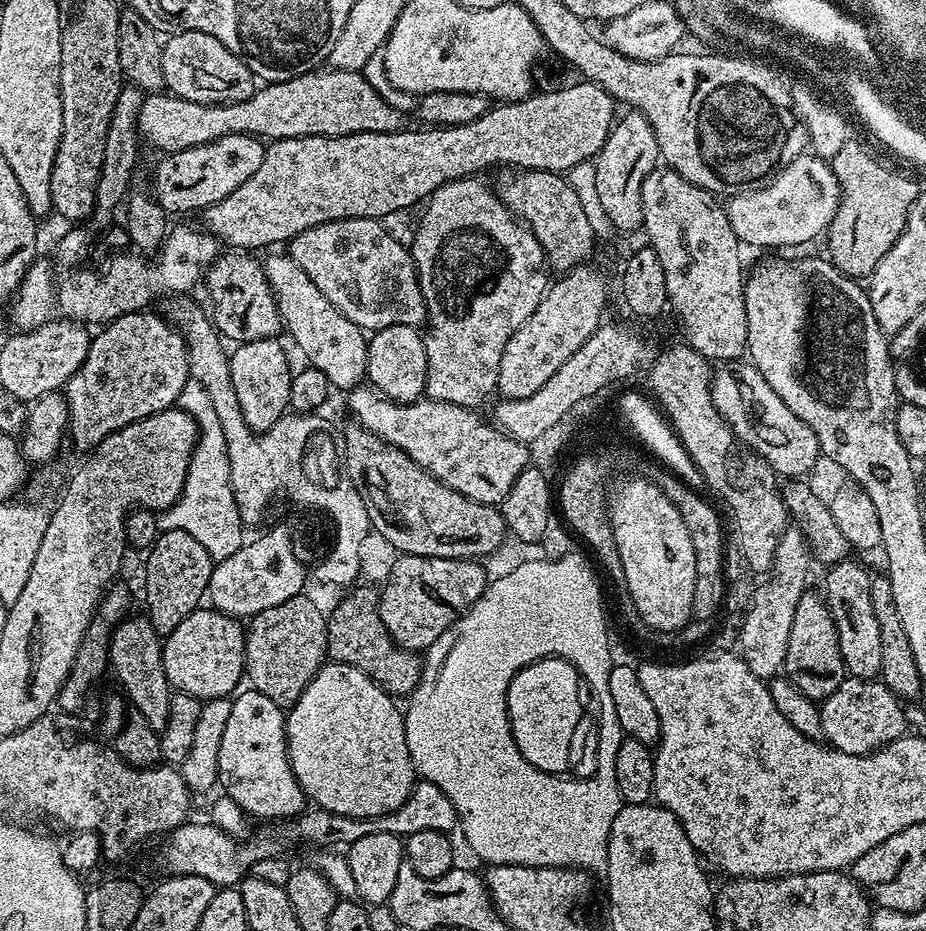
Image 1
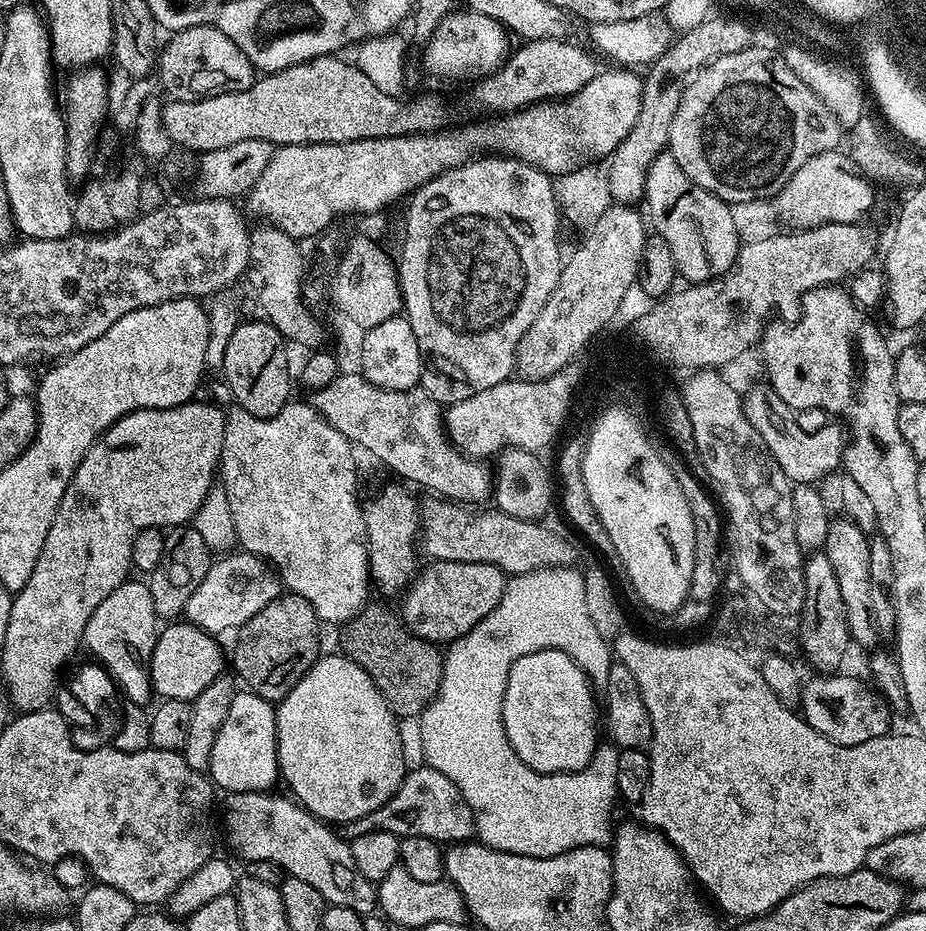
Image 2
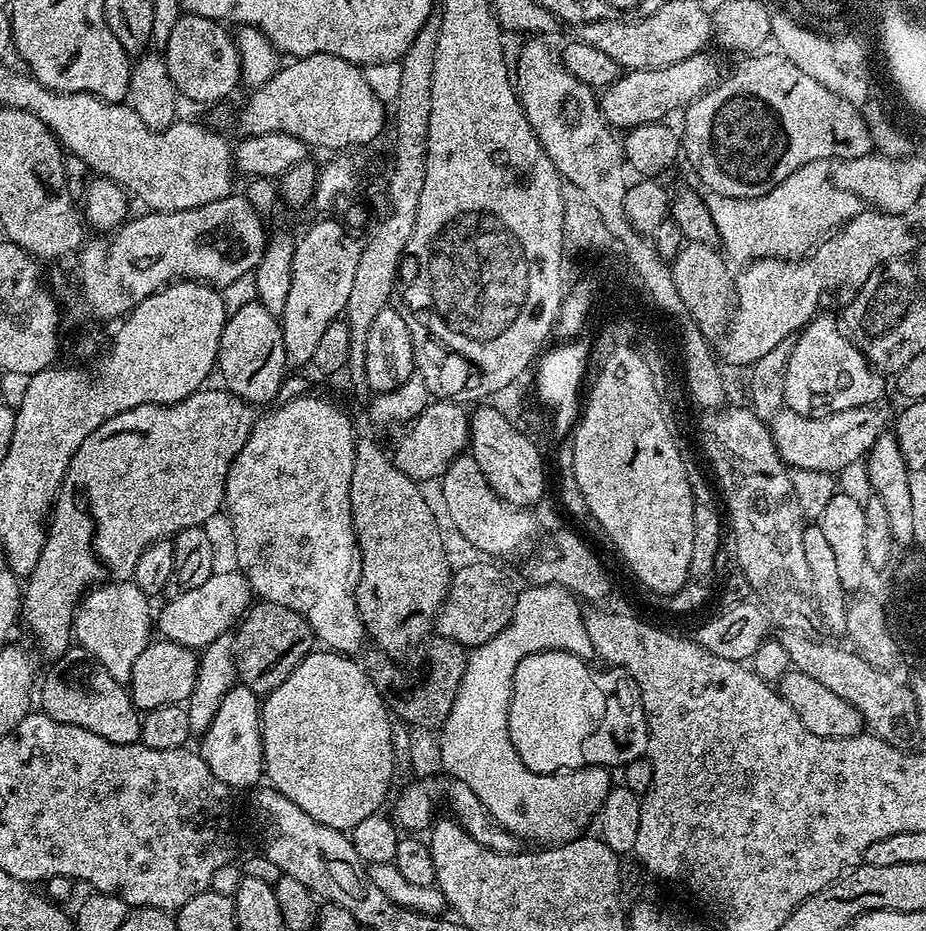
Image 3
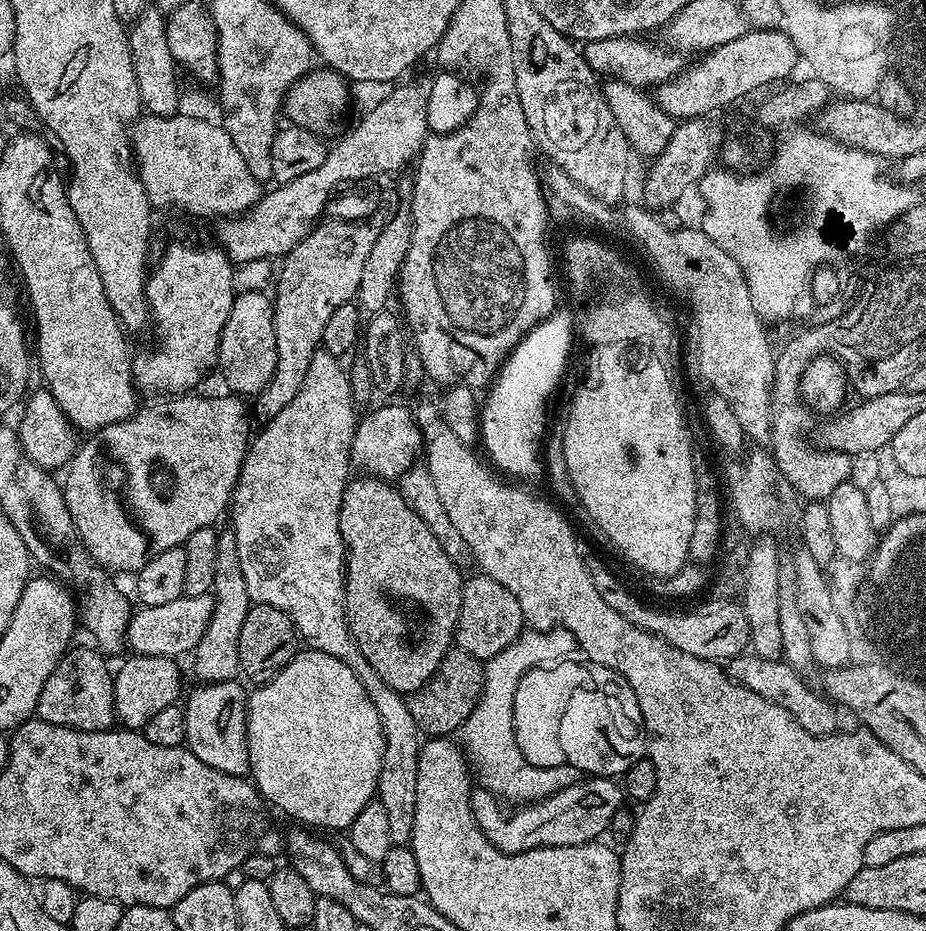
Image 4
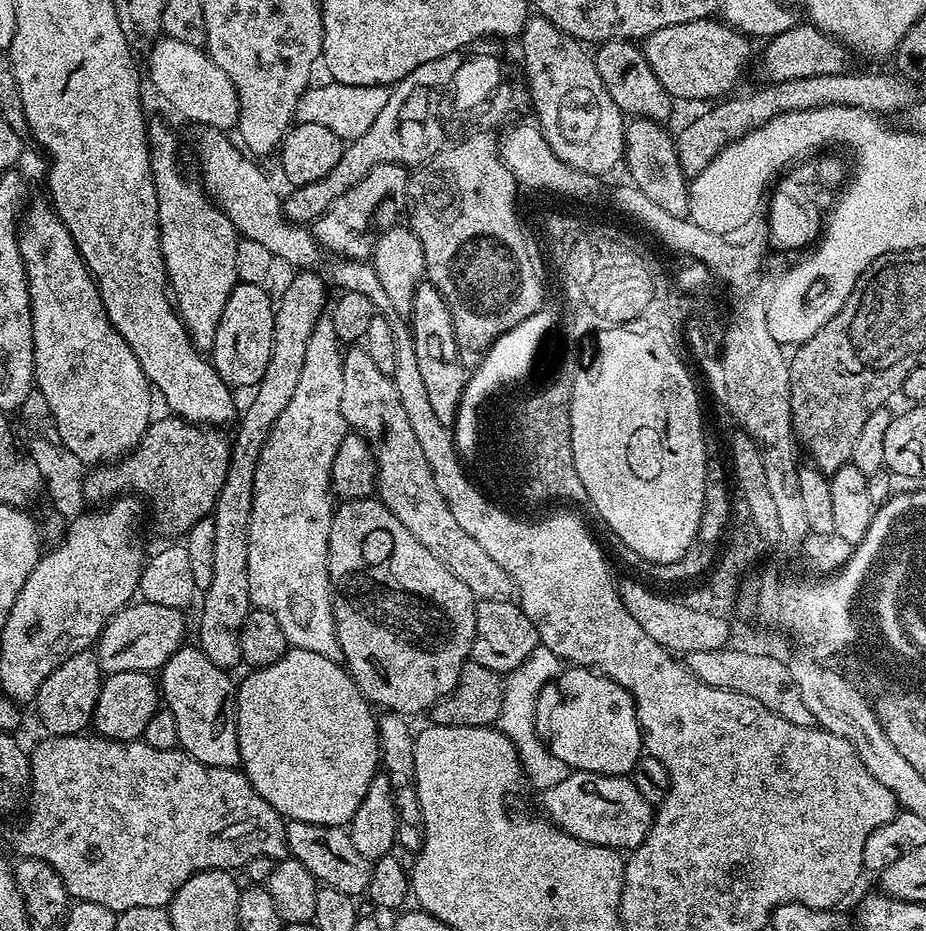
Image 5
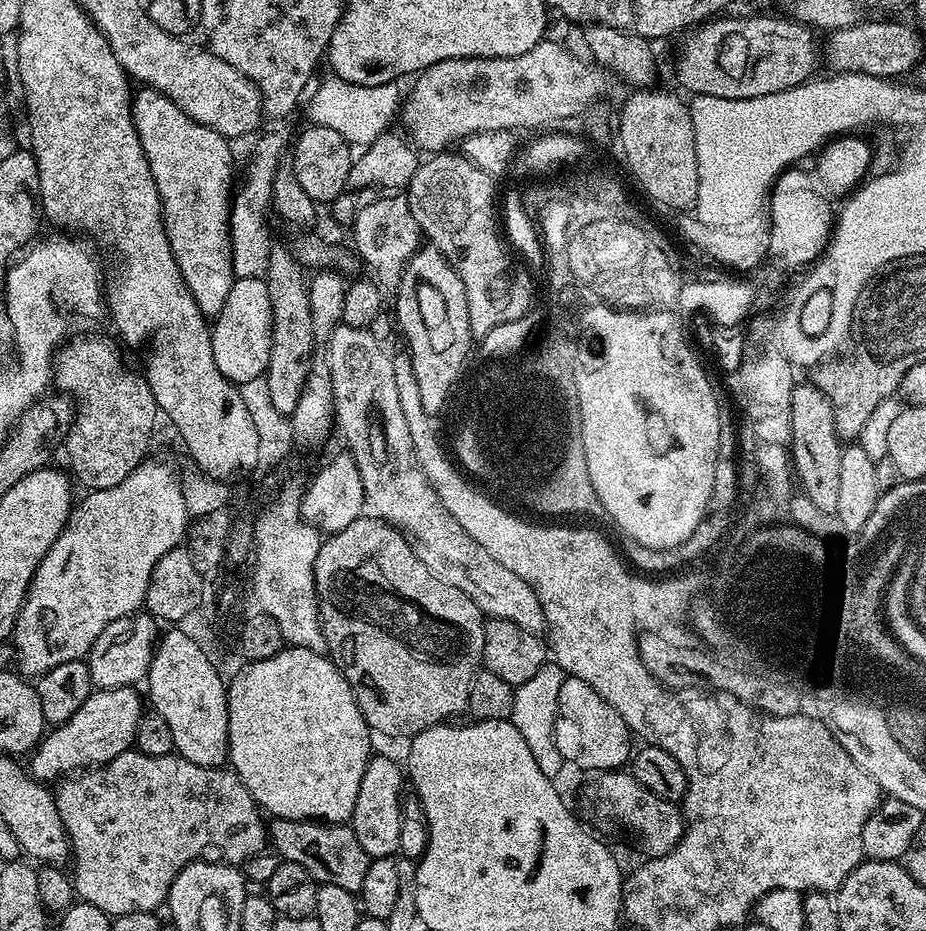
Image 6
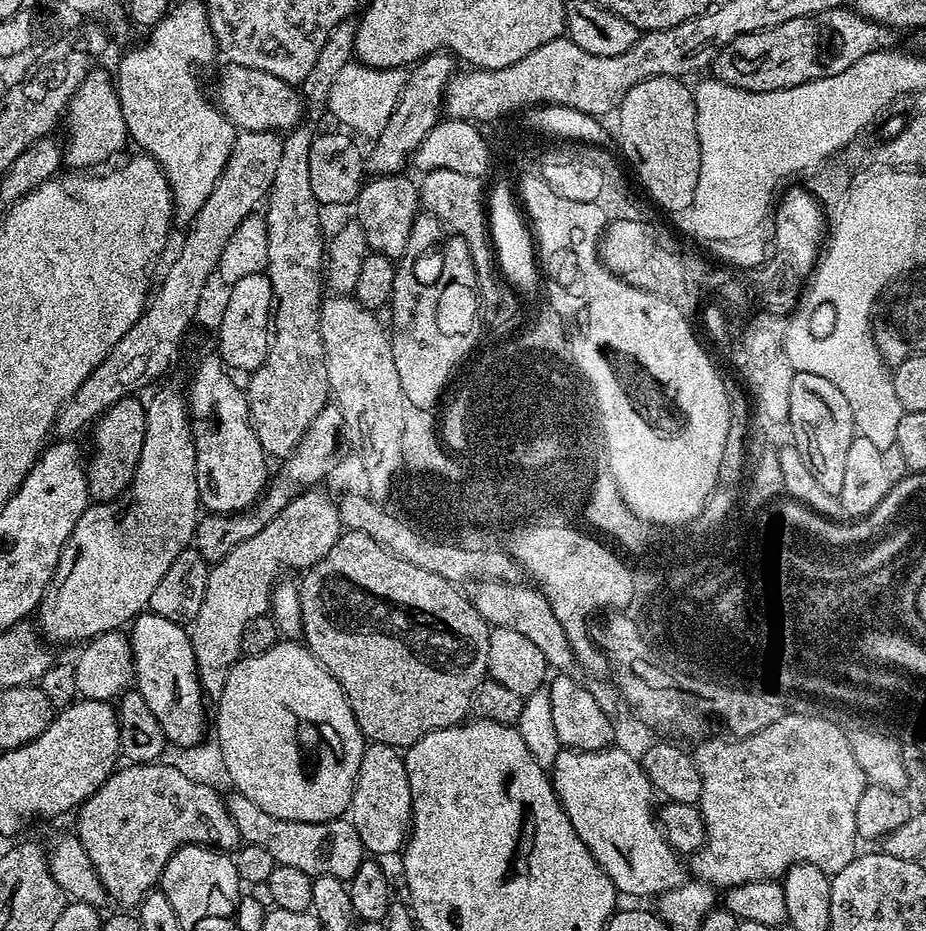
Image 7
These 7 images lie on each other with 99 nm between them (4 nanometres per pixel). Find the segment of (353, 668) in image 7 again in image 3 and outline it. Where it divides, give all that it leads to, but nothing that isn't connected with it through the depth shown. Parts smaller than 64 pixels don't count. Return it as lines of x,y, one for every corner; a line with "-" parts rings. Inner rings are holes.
361,435
357,439
354,470
350,474
352,529
356,532
358,549
358,579
354,584
356,615
364,623
365,633
376,643
373,645
393,658
399,657
399,652
406,651
427,628
430,628
429,621
427,624
424,620
408,619
419,612
431,617
443,603
450,579
444,540
440,537
436,516
420,488
423,487
405,472
398,470
393,457
389,453
387,456
370,437

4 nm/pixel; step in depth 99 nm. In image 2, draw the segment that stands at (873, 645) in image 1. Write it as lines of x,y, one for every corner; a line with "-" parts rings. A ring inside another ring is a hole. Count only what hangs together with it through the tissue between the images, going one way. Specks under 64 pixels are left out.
847,518
833,519
830,530
826,534
823,552
830,558
830,566
834,566
834,574
838,578
838,591
842,593
842,602
846,606
846,622
848,632
852,636
852,644
868,648
878,638
876,623
872,617
870,594
874,587
870,578
870,536

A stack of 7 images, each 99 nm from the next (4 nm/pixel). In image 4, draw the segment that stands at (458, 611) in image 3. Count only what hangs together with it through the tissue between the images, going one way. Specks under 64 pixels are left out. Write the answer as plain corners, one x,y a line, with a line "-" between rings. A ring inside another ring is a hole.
483,574
468,576
464,582
462,594
462,610
456,623
455,647
466,650
475,660
487,662
494,658
506,646
510,646
525,631
526,625
522,606
518,606
518,598
502,586
502,582
494,582
494,578

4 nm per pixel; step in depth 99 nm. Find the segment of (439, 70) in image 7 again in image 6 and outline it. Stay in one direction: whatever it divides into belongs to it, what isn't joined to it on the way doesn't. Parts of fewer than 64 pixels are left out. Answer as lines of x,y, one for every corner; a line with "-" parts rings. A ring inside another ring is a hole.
396,130
383,132
374,143
367,145
361,152
364,153
361,156
359,153
353,159
352,169
346,178
343,194
330,205
330,211
344,223
344,226
351,225
355,220
356,213
360,211
369,194
375,193
377,190
407,189
408,183
412,181
422,163
421,157
416,157
417,149
410,143
409,137
404,134
399,136
-
375,188
380,189
375,190
-
367,192
372,193
367,194

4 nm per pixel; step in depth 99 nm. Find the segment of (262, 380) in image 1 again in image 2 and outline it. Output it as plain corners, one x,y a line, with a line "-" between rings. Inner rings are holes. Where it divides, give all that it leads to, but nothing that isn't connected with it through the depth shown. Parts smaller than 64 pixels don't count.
263,318
240,322
227,343
223,383
228,384
237,405
251,416
276,418
289,403
288,348
284,335

